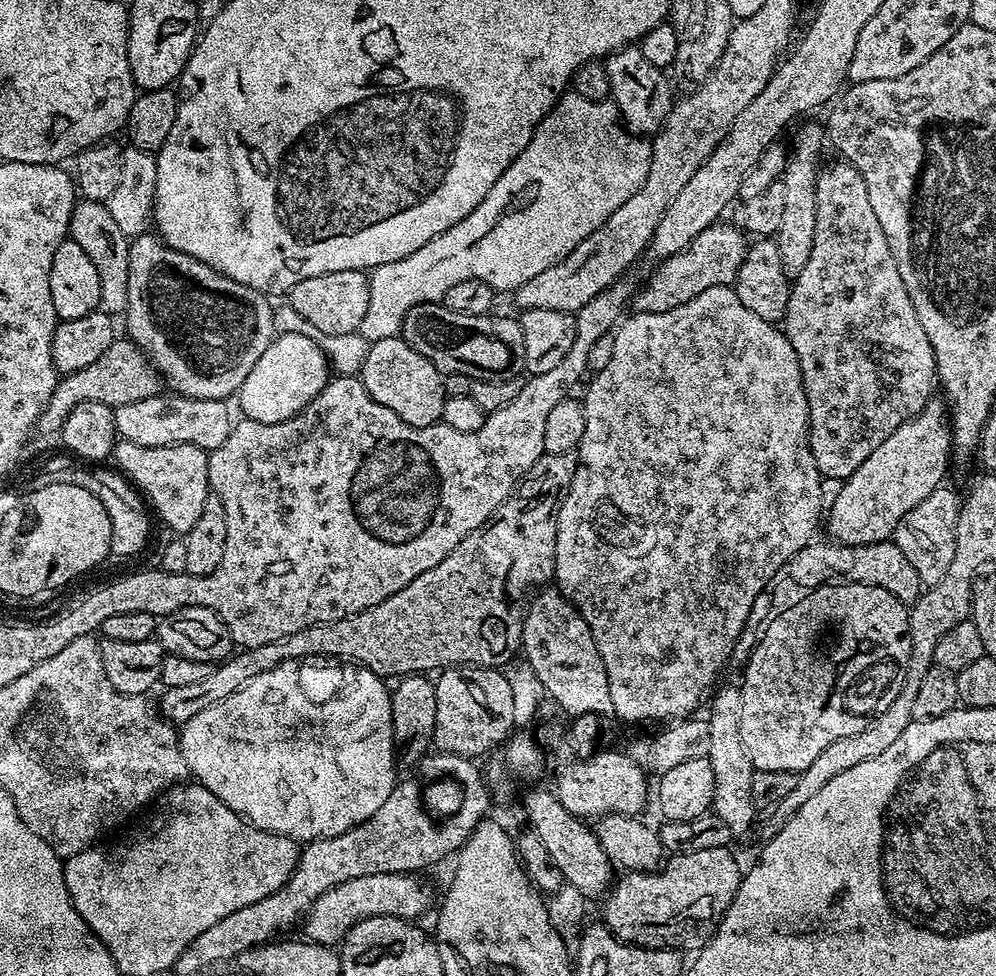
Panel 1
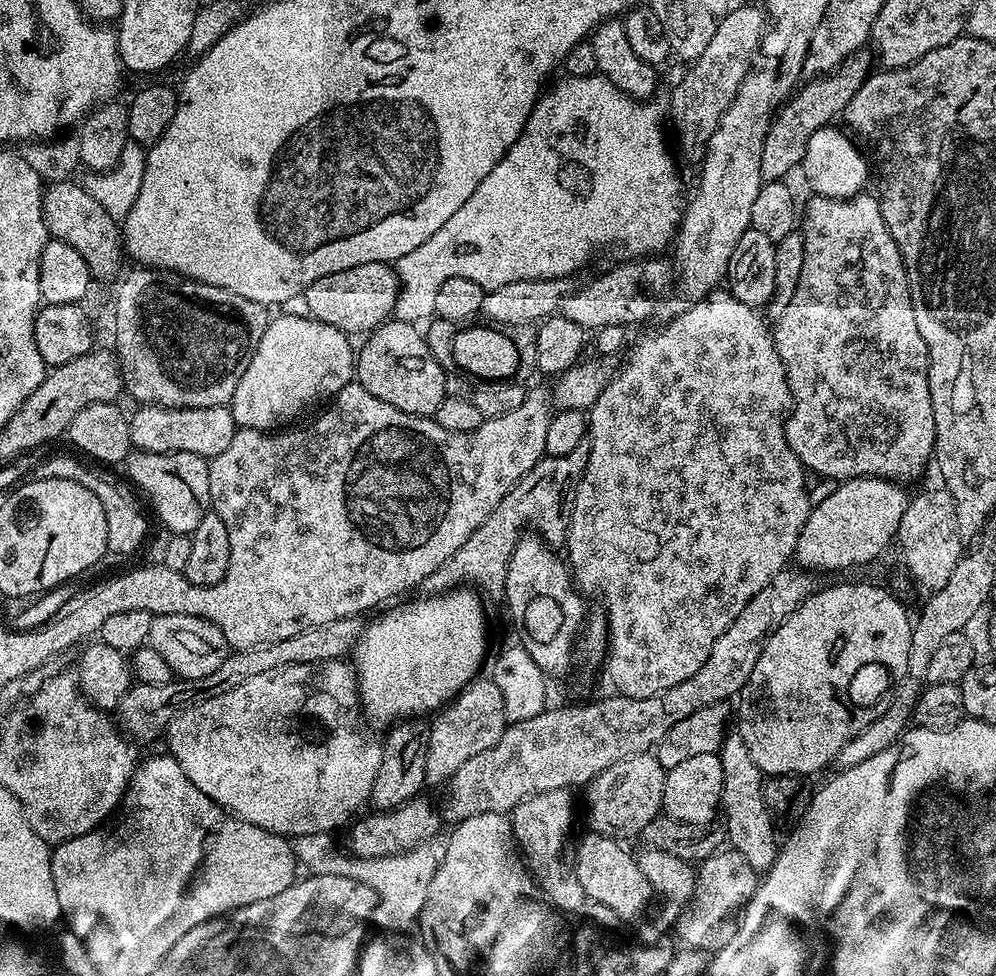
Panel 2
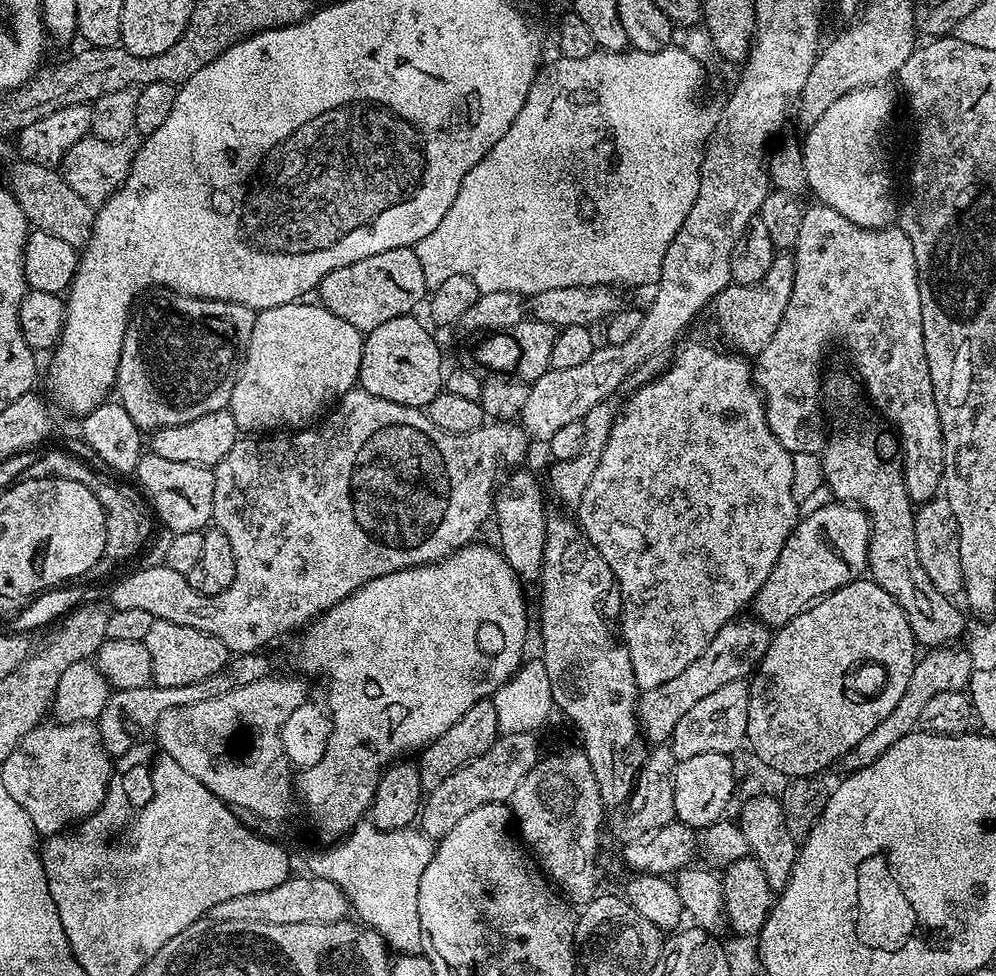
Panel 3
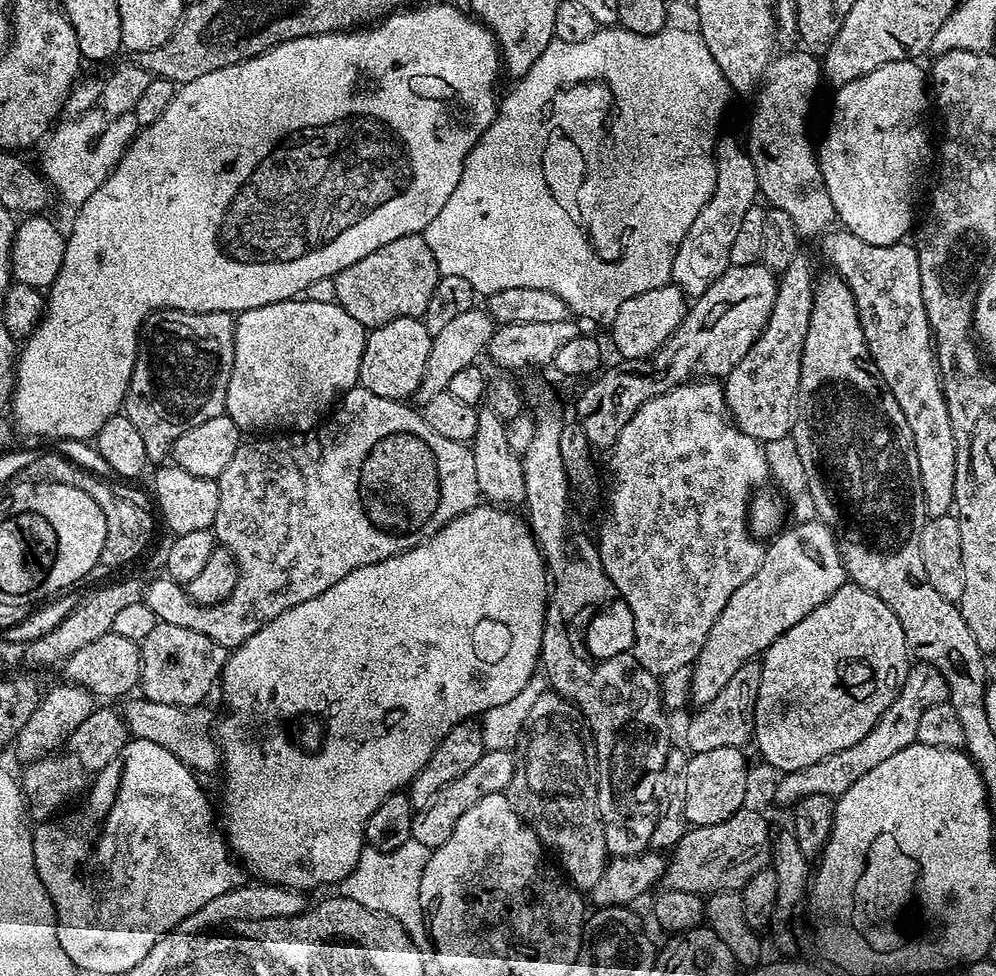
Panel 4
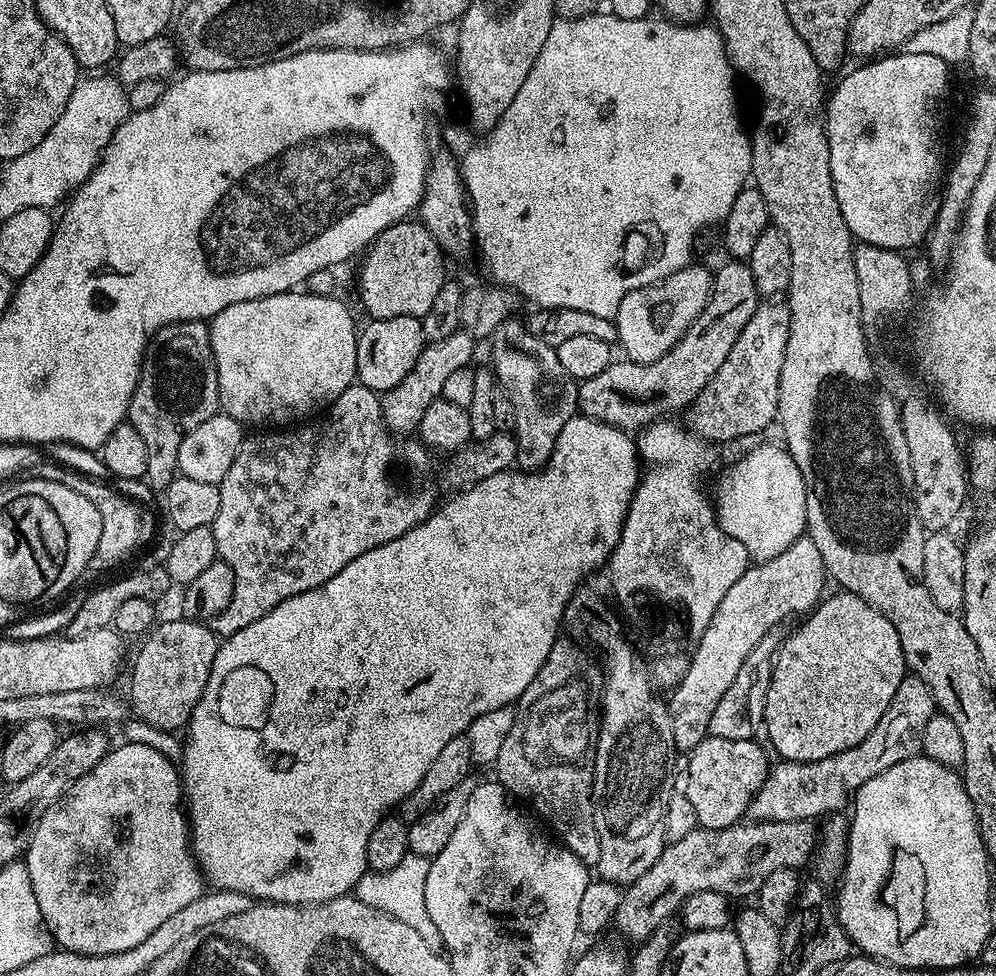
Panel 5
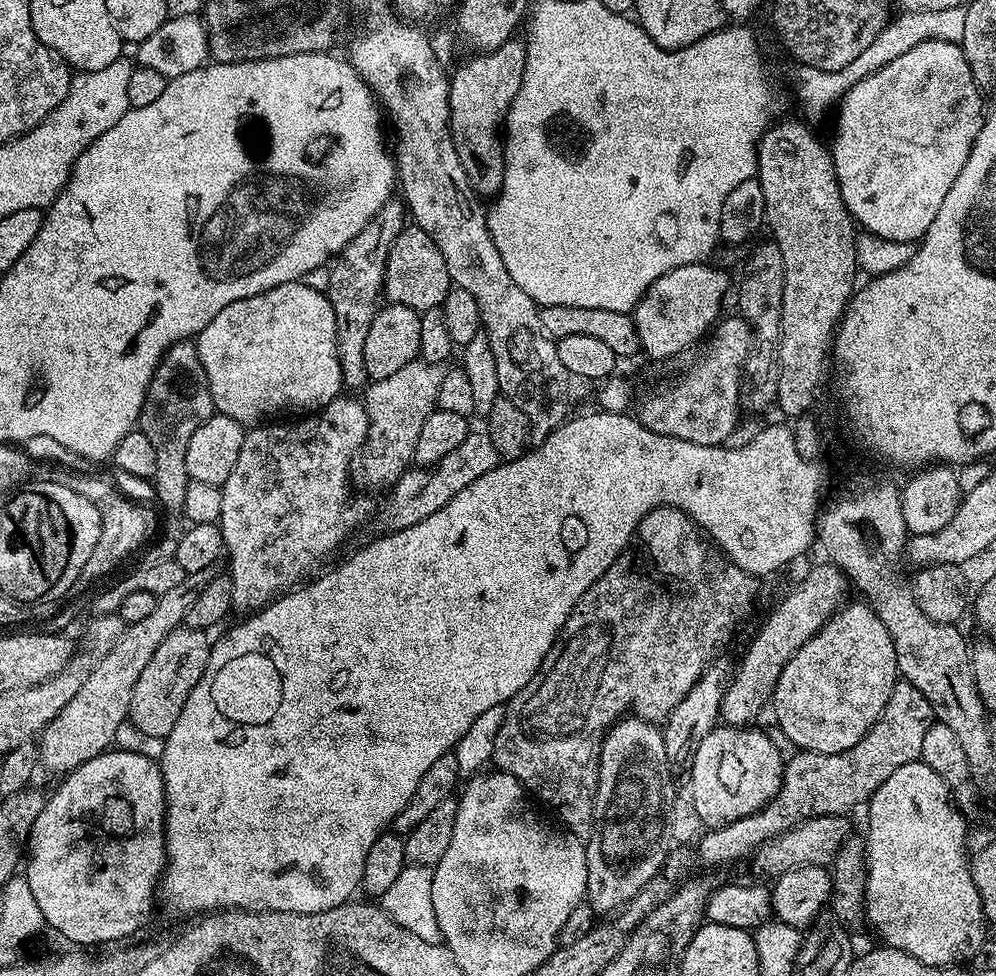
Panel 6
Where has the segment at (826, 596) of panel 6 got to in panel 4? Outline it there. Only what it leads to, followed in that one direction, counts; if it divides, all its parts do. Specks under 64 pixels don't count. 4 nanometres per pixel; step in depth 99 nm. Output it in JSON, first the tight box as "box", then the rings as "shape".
{"box":[684,662,760,754],"shape":[[[756,662],[744,664],[730,682],[714,698],[714,702],[706,702],[695,709],[692,721],[684,732],[684,740],[688,743],[688,752],[695,754],[706,750],[722,750],[723,748],[740,748],[751,741],[754,736],[754,710],[758,702],[758,682],[760,681],[760,665]]]}

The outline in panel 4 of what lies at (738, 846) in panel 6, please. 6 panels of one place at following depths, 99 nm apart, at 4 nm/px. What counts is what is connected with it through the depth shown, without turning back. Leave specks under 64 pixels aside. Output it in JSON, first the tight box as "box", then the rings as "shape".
{"box":[776,663,949,806],"shape":[[[913,663],[906,674],[906,682],[902,690],[890,702],[886,714],[878,718],[874,730],[862,738],[862,742],[854,742],[854,746],[849,746],[846,750],[838,750],[838,754],[830,754],[830,758],[822,758],[814,762],[814,766],[802,766],[802,770],[783,773],[776,784],[776,796],[787,806],[795,806],[799,800],[814,794],[826,794],[827,796],[838,798],[862,774],[870,774],[874,766],[879,766],[881,762],[886,762],[898,750],[906,750],[906,746],[917,743],[918,722],[926,710],[935,704],[943,704],[949,699],[948,683],[946,678],[934,666],[929,664]]]}

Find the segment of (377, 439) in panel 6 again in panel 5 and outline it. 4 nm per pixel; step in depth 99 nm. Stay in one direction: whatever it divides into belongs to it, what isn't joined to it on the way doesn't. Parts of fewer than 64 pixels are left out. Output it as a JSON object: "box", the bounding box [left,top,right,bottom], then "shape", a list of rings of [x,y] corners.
{"box":[382,331,477,434],"shape":[[[466,331],[450,334],[450,338],[442,338],[442,342],[428,344],[422,350],[418,362],[414,362],[414,370],[398,382],[390,391],[383,393],[382,407],[384,410],[384,422],[389,429],[396,434],[412,434],[419,429],[422,422],[422,414],[426,414],[430,402],[442,397],[442,385],[446,378],[454,370],[462,370],[473,363],[472,355],[476,352],[477,341]]]}

